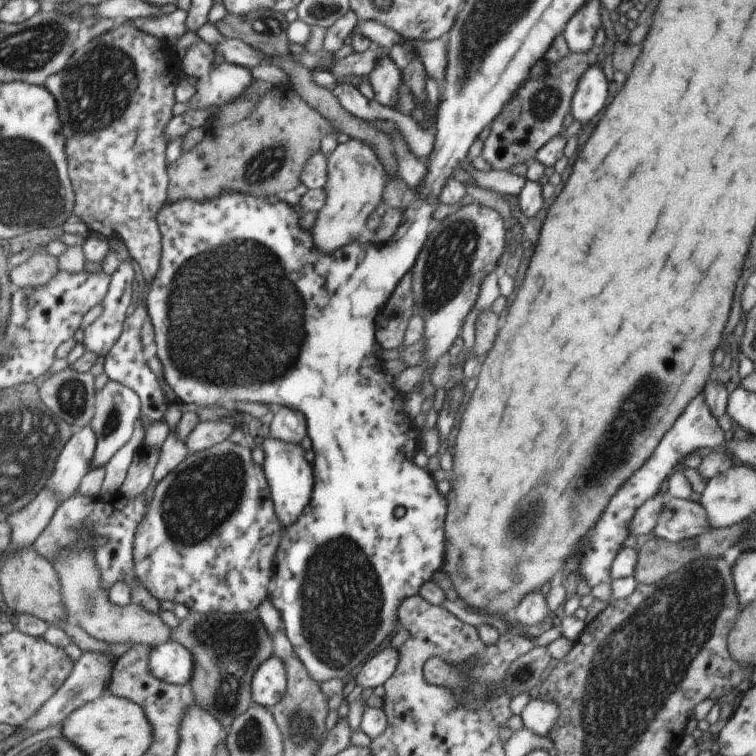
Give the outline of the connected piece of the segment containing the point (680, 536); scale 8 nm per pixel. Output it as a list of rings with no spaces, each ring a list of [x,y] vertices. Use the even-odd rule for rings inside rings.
[[[674,497],[666,500],[653,528],[655,537],[675,543],[716,529],[711,527],[706,509],[700,501]]]

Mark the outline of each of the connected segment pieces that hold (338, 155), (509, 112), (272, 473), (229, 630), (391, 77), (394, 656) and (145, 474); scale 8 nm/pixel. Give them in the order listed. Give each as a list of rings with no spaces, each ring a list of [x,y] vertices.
[[[350,139],[336,146],[327,158],[327,175],[324,188],[327,199],[310,230],[315,247],[324,254],[332,254],[334,250],[342,249],[367,235],[367,222],[384,200],[388,178],[386,167],[376,150],[360,139]]]
[[[597,50],[589,53],[568,52],[562,59],[546,59],[547,65],[542,72],[542,62],[525,79],[515,97],[507,104],[503,112],[491,122],[491,133],[483,142],[481,155],[492,170],[507,170],[514,164],[535,158],[537,150],[542,148],[564,128],[564,116],[571,111],[572,99],[581,74],[598,61]]]
[[[264,438],[260,444],[264,451],[264,474],[268,477],[268,486],[272,486],[272,498],[276,498],[276,514],[280,514],[280,522],[284,526],[294,525],[310,496],[314,496],[315,476],[312,476],[312,464],[304,458],[304,450],[298,444],[286,444],[276,438]]]
[[[190,612],[180,626],[172,629],[171,640],[185,646],[194,657],[195,669],[189,685],[194,701],[210,711],[224,727],[228,728],[234,718],[246,712],[252,704],[251,682],[256,669],[273,655],[273,638],[268,634],[262,621],[252,613],[197,613]]]
[[[381,52],[381,57],[368,77],[375,92],[375,99],[384,106],[395,108],[400,86],[400,69],[390,59],[389,54]]]
[[[390,644],[377,651],[376,656],[365,662],[355,678],[364,688],[375,688],[384,684],[394,674],[399,663],[399,650]]]
[[[142,441],[133,454],[126,478],[119,488],[123,497],[135,497],[145,492],[160,455],[158,449],[149,447]]]

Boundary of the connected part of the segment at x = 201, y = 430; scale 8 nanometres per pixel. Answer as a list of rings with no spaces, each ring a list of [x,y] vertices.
[[[224,419],[219,421],[200,421],[194,430],[187,436],[184,444],[190,453],[197,453],[211,446],[226,440],[232,434],[234,422],[226,422]]]

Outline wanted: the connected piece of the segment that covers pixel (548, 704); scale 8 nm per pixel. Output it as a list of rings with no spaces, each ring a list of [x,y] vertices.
[[[532,699],[520,714],[523,726],[538,736],[549,736],[561,710],[557,702],[544,699]]]

